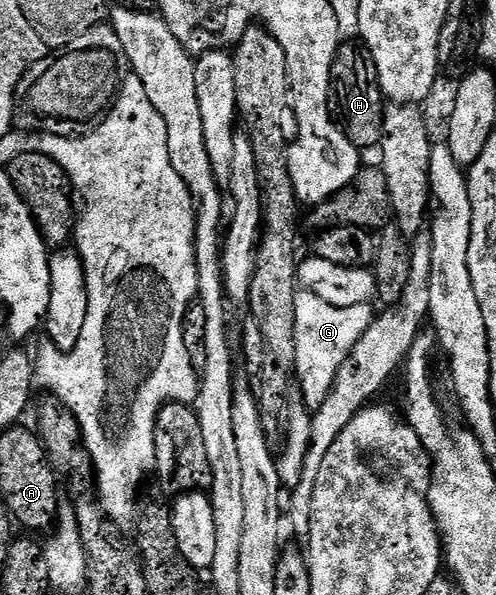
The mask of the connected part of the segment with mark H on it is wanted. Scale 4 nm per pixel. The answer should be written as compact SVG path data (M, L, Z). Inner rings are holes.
M344 42L336 50L332 63L332 91L330 111L346 138L355 148L375 149L384 136L384 110L386 97L380 89L378 70L374 66L372 51L362 42Z

